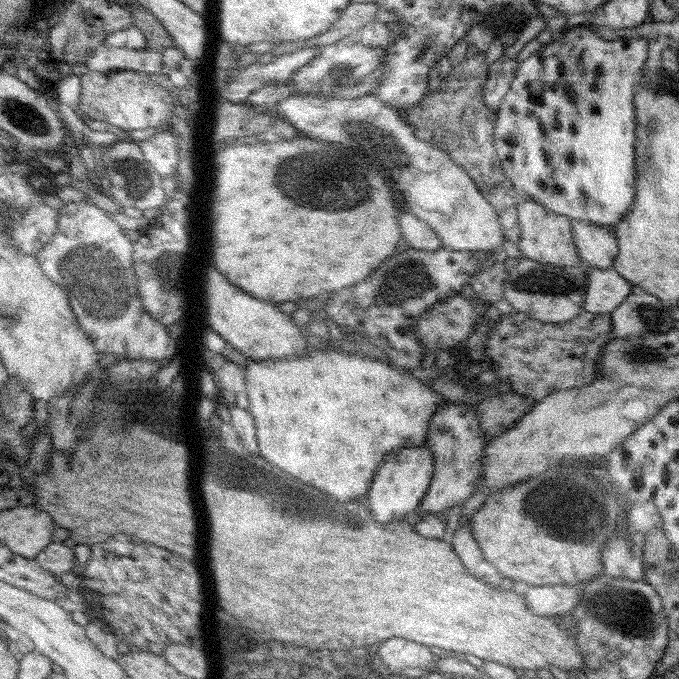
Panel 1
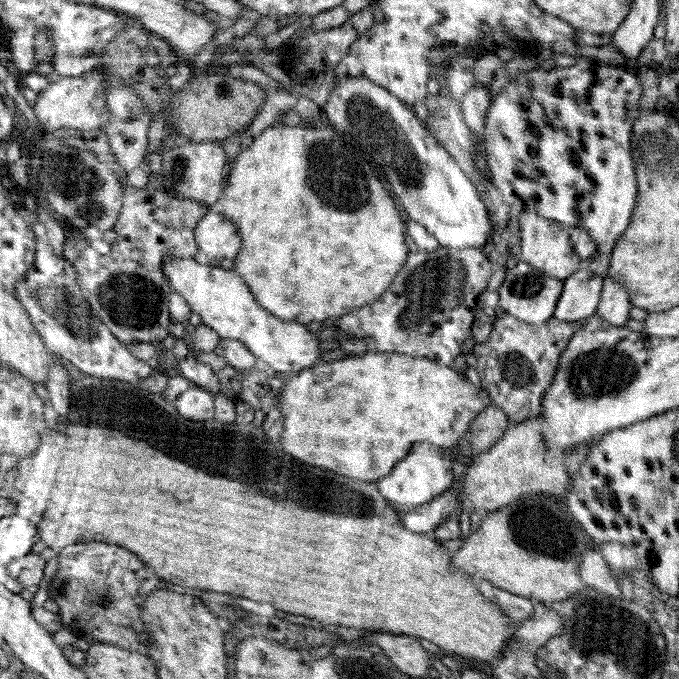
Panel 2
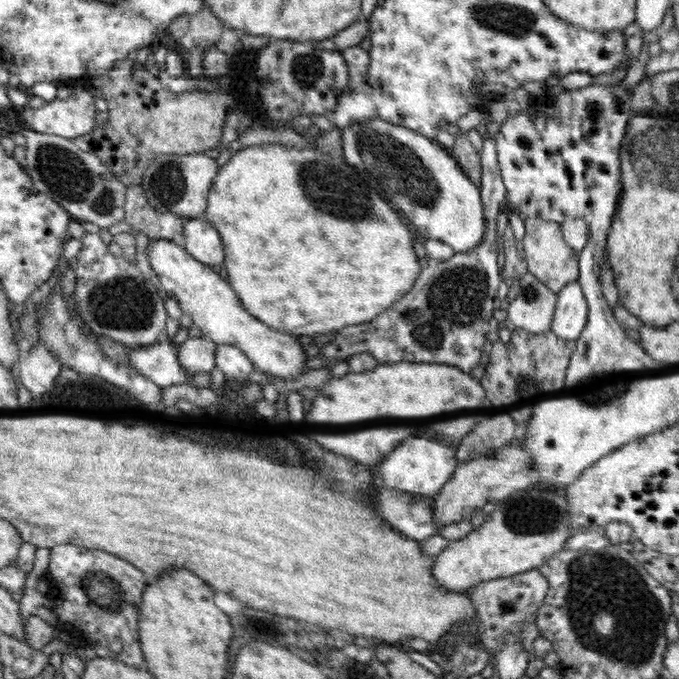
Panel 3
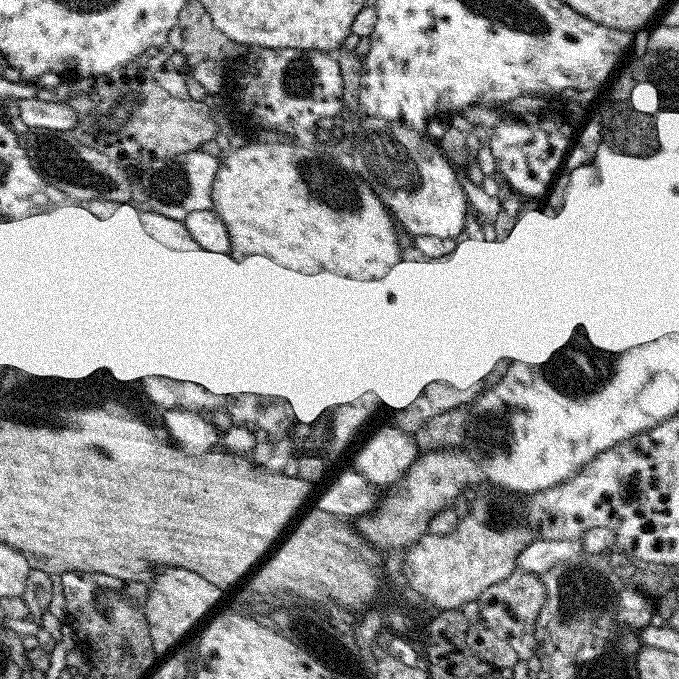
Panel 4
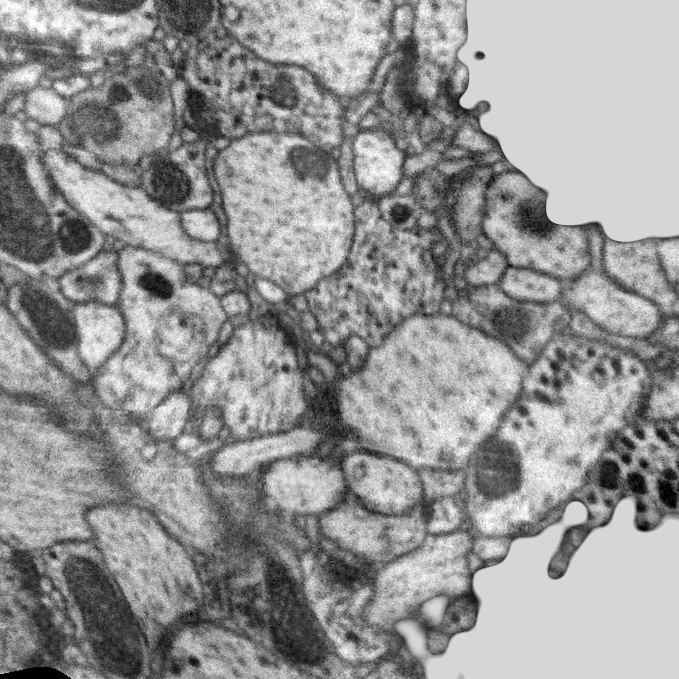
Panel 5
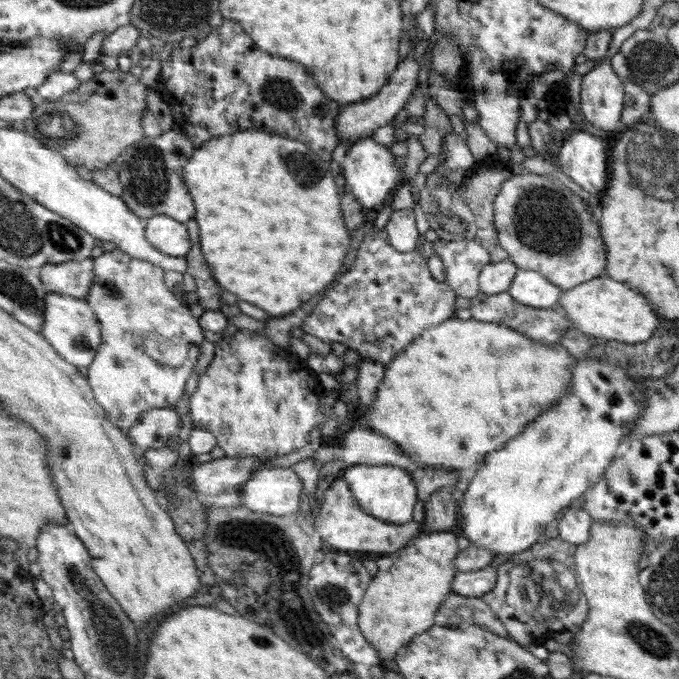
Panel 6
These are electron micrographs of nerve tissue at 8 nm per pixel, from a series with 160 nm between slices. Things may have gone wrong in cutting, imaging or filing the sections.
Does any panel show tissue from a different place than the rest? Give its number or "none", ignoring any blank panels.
none

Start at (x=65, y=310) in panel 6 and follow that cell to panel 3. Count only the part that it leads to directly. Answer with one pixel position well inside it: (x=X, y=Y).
(x=161, y=362)

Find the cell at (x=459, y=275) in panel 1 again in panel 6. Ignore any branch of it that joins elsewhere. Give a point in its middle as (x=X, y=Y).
(x=386, y=300)

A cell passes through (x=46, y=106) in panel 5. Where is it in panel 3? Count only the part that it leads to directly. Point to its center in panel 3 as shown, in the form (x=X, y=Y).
(x=72, y=118)

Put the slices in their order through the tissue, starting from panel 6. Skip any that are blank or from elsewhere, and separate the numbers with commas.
6, 5, 4, 3, 2, 1

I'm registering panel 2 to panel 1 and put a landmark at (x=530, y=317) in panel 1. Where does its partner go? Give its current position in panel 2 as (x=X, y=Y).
(x=524, y=325)

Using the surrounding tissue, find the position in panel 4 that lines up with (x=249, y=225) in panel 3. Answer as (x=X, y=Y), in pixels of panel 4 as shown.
(x=262, y=218)

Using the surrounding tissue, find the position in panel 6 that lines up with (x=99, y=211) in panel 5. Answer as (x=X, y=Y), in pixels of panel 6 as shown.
(x=79, y=213)

